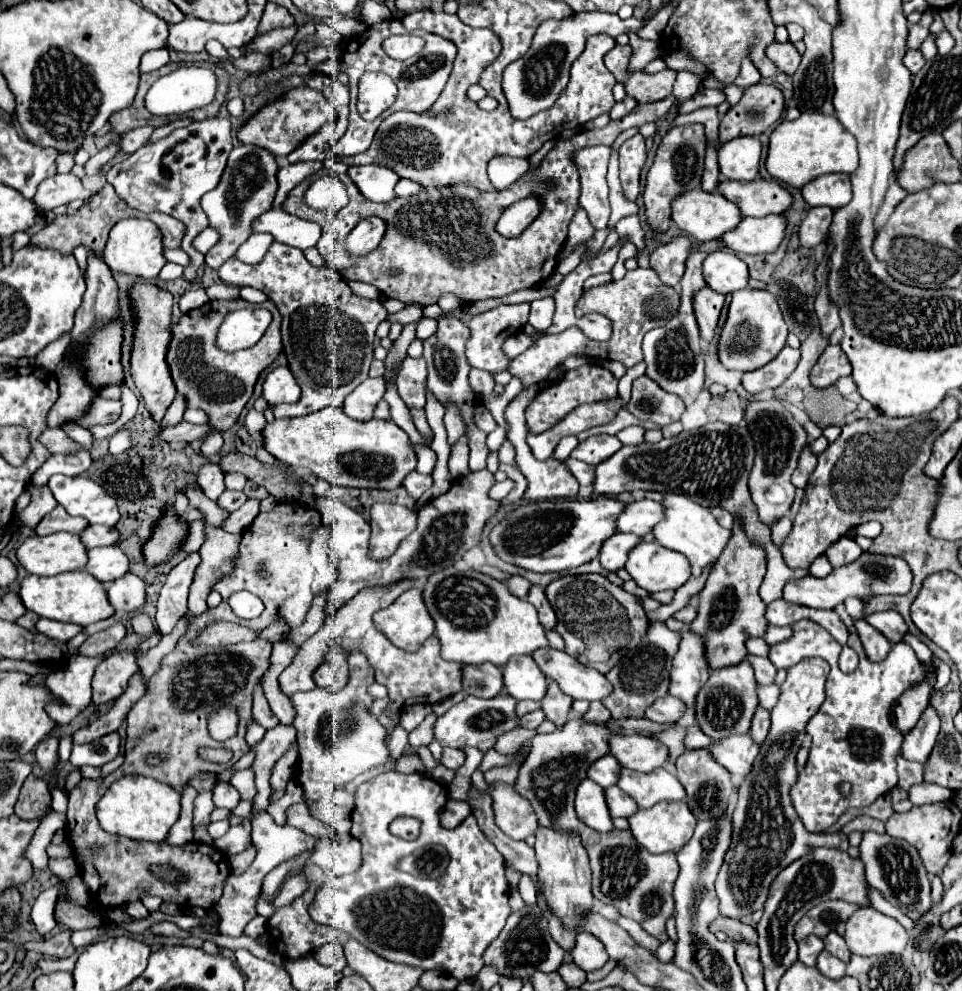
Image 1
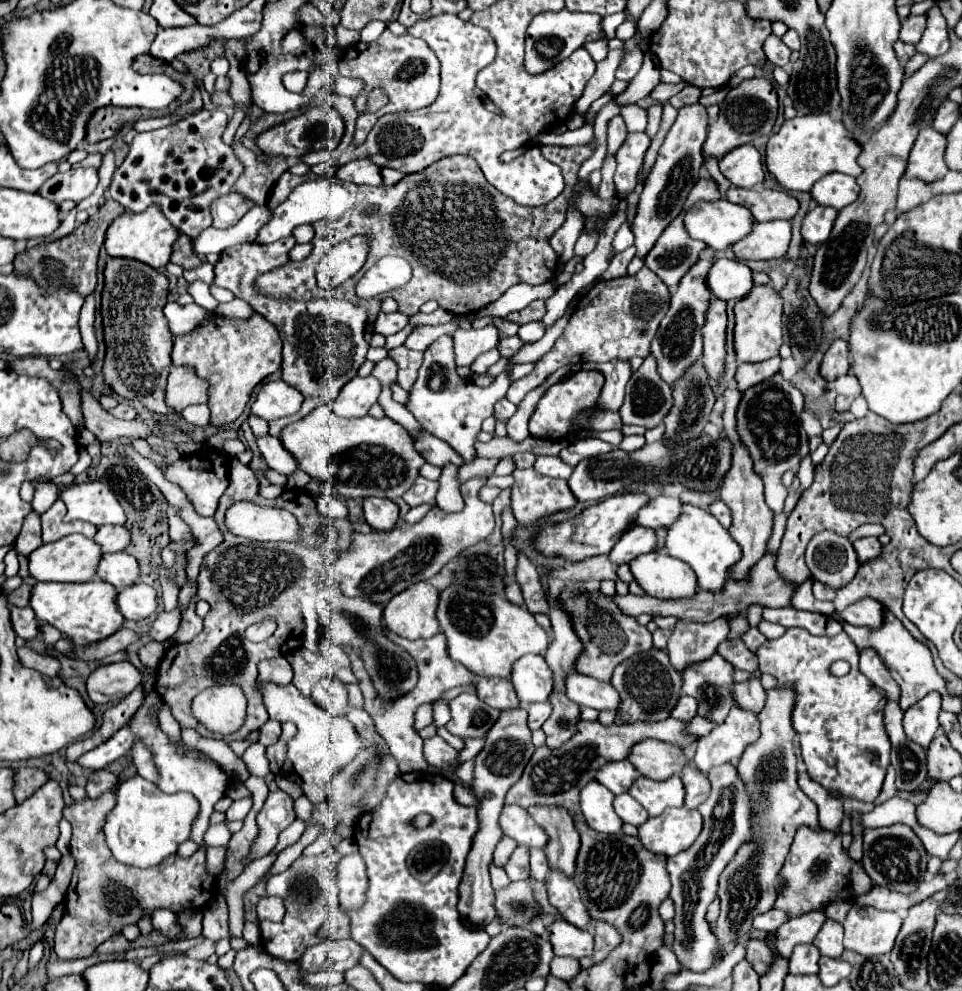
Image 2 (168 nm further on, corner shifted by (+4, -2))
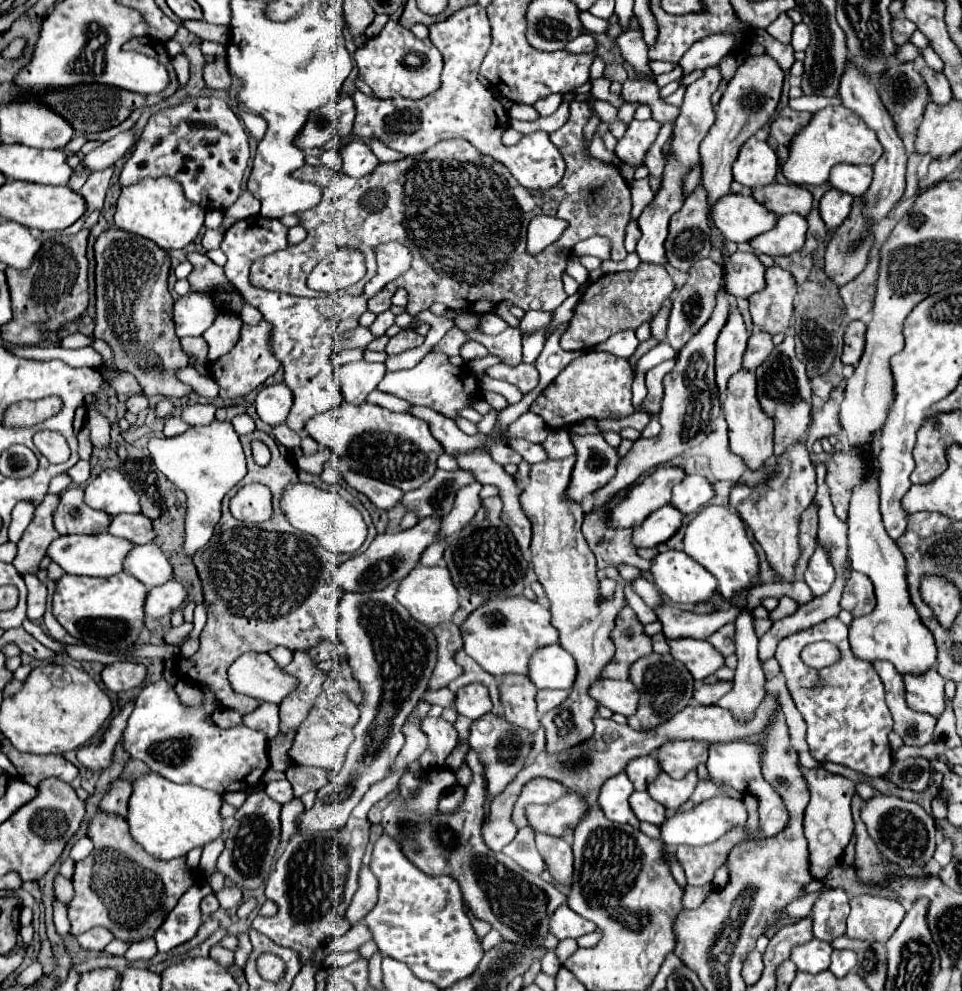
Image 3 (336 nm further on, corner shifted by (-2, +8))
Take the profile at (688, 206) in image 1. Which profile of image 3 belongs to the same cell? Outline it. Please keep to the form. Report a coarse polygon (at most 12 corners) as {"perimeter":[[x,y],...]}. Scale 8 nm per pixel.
{"perimeter":[[746,194],[720,198],[710,212],[732,242],[772,230],[778,216]]}

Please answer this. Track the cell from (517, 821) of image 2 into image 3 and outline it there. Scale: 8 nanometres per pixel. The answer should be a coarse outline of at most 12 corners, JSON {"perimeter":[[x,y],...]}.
{"perimeter":[[574,790],[526,808],[528,824],[550,836],[572,834],[586,800]]}

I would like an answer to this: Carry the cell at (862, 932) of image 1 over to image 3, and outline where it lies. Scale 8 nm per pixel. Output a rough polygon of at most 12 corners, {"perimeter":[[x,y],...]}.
{"perimeter":[[852,896],[846,936],[886,942],[904,906],[886,896]]}

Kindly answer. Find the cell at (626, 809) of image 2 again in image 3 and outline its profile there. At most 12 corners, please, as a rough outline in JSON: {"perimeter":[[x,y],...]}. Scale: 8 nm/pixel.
{"perimeter":[[634,792],[630,806],[642,822],[660,826],[666,808],[648,792]]}

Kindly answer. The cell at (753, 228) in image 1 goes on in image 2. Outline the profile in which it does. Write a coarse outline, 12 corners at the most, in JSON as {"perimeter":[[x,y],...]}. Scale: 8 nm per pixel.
{"perimeter":[[754,222],[732,244],[738,260],[782,258],[790,222]]}

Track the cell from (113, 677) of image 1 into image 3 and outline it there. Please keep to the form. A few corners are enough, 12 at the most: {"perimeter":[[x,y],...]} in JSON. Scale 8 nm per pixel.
{"perimeter":[[114,662],[104,668],[102,680],[112,692],[144,684],[146,666]]}

